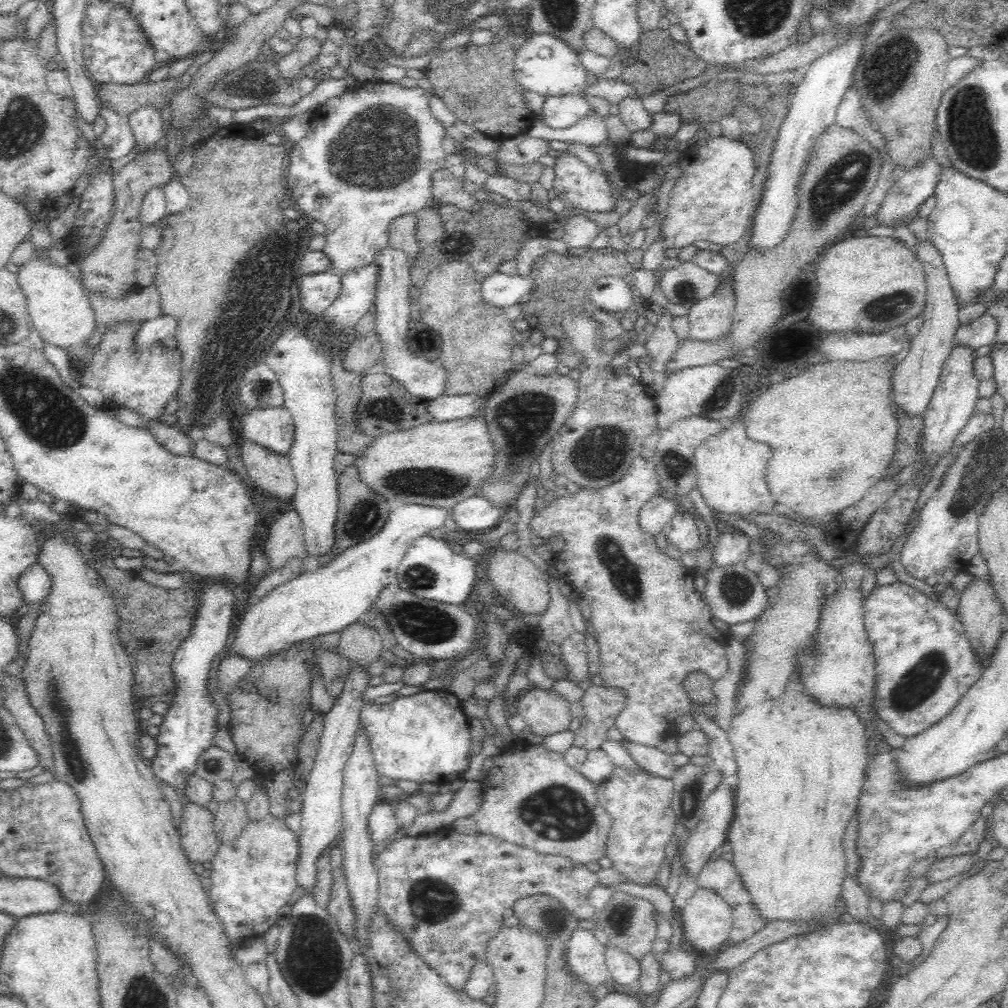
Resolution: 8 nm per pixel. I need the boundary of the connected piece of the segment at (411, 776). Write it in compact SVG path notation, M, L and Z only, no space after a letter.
M444 689L397 697L387 704L366 703L360 711L361 728L379 774L436 785L460 778L470 762L469 726L461 703Z

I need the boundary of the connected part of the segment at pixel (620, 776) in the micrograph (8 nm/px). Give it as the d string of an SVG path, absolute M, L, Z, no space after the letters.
M616 767L608 778L595 785L597 802L613 818L613 823L606 837L605 857L611 862L613 868L620 876L629 883L640 886L656 886L658 872L666 859L666 846L671 843L674 836L677 817L672 808L674 783L671 778L656 776L648 772L636 770L631 772L626 768Z

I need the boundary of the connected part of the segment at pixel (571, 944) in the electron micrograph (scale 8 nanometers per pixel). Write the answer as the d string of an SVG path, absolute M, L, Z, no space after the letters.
M576 929L568 939L563 958L570 974L594 989L612 982L611 972L603 957L603 944L593 936L592 929Z

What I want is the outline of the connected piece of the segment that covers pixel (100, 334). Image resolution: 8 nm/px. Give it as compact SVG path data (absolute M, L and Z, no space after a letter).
M153 285L142 288L138 293L130 292L128 298L120 300L110 300L97 294L87 296L90 298L95 318L95 329L87 340L92 348L101 342L108 330L112 330L112 326L118 326L122 322L141 325L160 315L159 296Z

